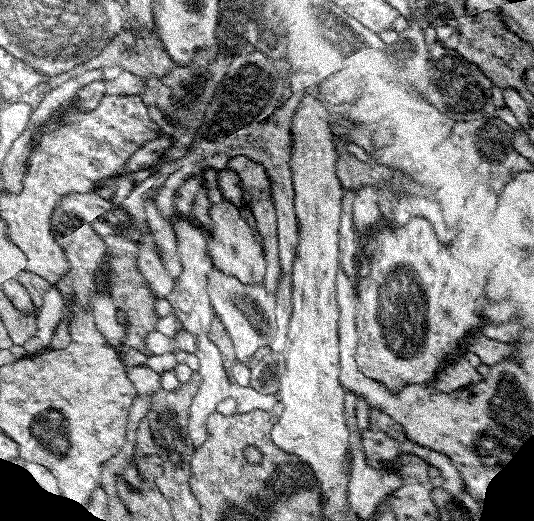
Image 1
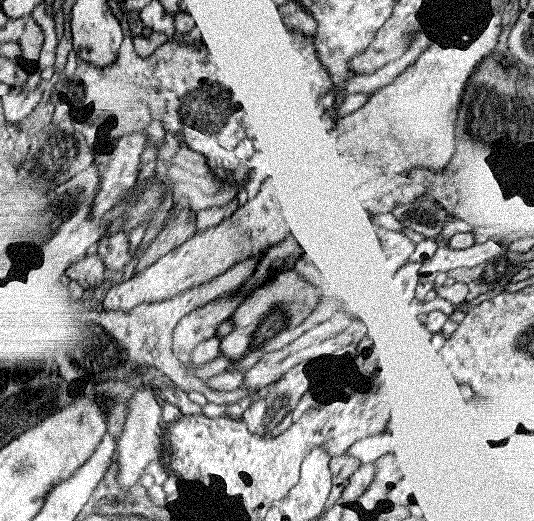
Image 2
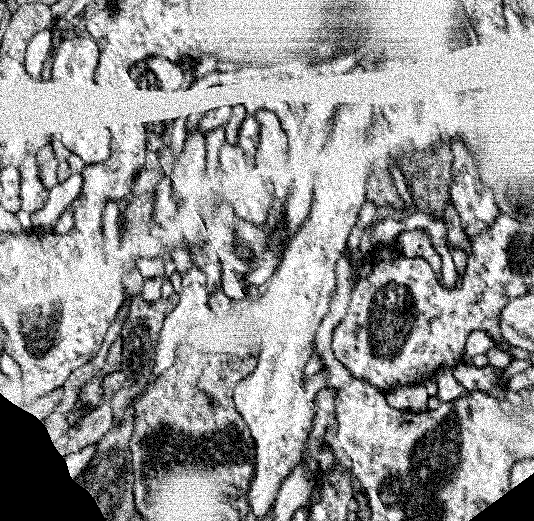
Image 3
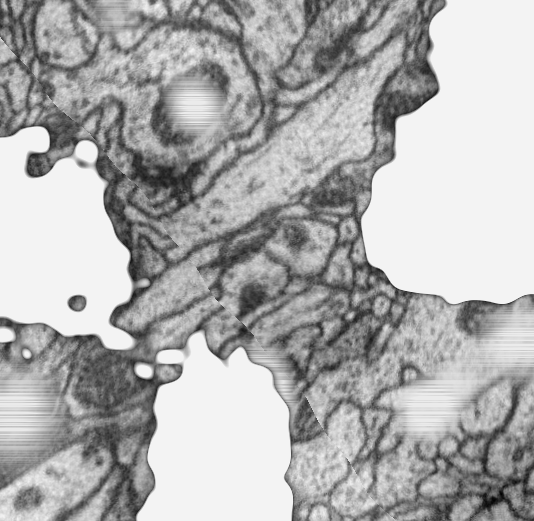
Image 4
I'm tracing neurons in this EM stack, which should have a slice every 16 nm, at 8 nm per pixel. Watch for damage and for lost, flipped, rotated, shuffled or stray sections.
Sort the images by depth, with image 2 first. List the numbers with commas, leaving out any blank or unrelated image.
2, 4, 3, 1

